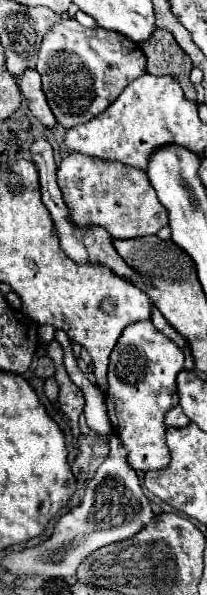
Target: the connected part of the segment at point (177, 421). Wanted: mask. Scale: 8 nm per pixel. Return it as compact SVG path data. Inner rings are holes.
M175 406L175 408L171 408L167 414L165 414L165 424L171 428L185 428L187 424L189 424L189 420L187 420L187 416L183 416L183 412L181 412L181 408L179 406Z

